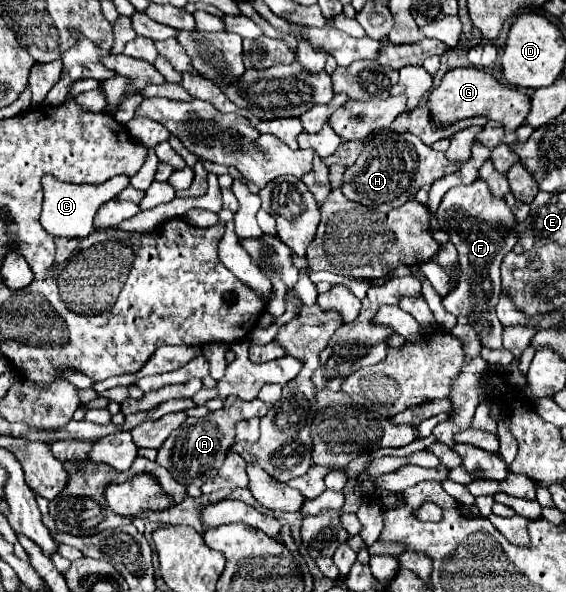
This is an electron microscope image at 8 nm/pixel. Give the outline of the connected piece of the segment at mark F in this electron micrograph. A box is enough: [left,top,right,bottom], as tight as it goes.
[436,179,518,349]

